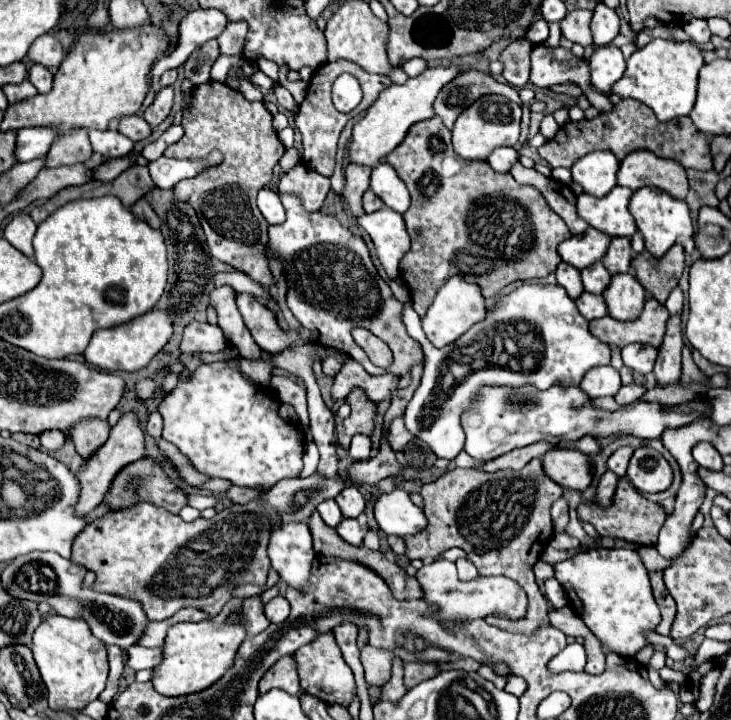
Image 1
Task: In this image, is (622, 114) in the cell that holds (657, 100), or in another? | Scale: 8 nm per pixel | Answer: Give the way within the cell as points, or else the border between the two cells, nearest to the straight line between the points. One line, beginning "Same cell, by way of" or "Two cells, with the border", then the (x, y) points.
Two cells, with the border (622, 100), (632, 99), (646, 104), (646, 106), (652, 108), (656, 118), (659, 118), (662, 122), (669, 122), (674, 118), (689, 116)

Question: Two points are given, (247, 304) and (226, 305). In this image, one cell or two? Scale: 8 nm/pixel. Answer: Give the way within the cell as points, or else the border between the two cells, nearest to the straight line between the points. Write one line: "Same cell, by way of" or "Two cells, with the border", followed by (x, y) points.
Two cells, with the border (237, 294), (236, 306), (242, 315), (244, 324), (246, 324), (246, 328), (250, 331), (256, 344), (263, 351)

